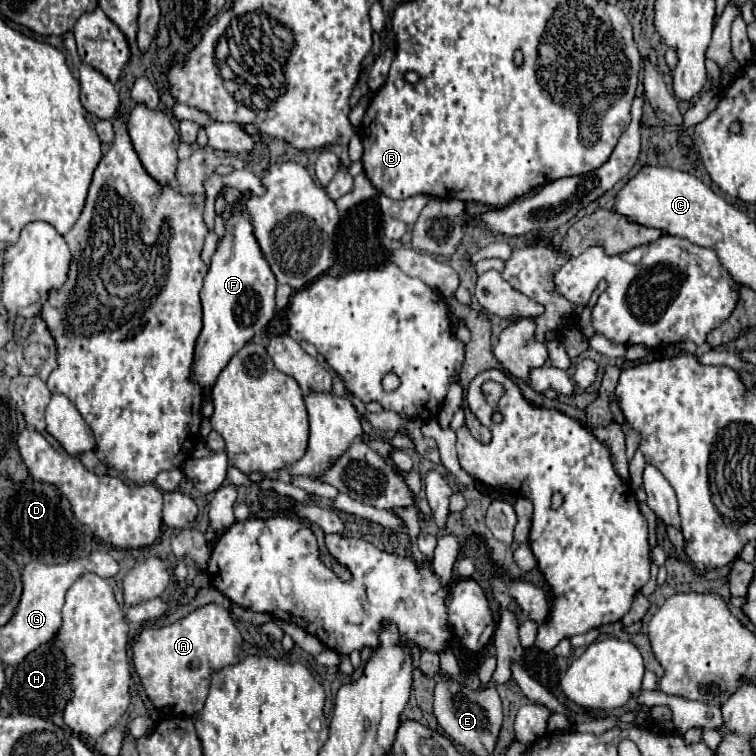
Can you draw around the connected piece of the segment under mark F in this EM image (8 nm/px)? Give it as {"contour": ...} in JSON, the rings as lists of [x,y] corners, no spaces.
{"contour":[[[242,192],[240,208],[226,220],[224,238],[212,256],[204,288],[200,292],[204,308],[204,328],[196,342],[194,354],[194,380],[202,388],[214,386],[218,374],[224,370],[228,360],[274,316],[276,310],[276,276],[272,274],[268,260],[264,258],[256,236],[252,234],[252,222],[242,214],[244,202],[250,192]]]}

